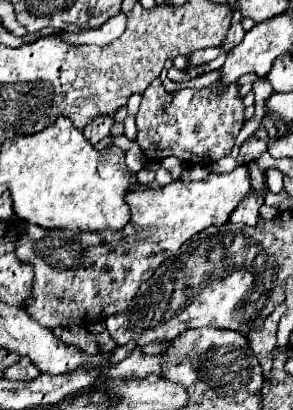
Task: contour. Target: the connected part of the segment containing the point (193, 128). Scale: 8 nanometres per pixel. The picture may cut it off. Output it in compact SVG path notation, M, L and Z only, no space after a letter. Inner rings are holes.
M157 78L145 90L137 112L137 144L141 146L145 158L151 162L177 156L187 164L209 166L231 154L235 138L243 128L243 112L245 106L239 98L237 84L227 86L223 92L211 84L203 90L181 88L169 94Z

